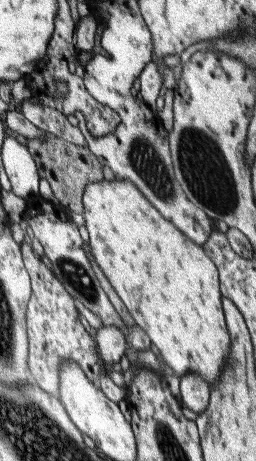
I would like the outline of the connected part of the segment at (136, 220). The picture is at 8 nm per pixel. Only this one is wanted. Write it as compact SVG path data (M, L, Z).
M101 180L89 184L83 192L83 218L83 234L89 240L89 250L95 264L109 280L111 290L131 314L135 324L155 346L161 366L171 368L177 378L183 378L185 374L195 374L203 378L209 388L215 386L227 366L231 354L231 338L221 308L219 276L213 262L203 254L205 250L183 238L183 234L175 226L171 226L171 222L163 218L131 182Z

